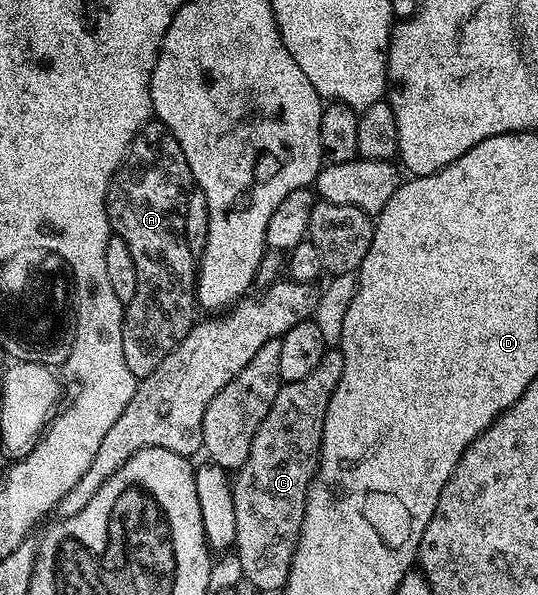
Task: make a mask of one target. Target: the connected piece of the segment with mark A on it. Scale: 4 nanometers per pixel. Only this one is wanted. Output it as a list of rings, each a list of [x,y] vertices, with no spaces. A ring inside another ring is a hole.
[[[147,123],[134,137],[126,159],[106,192],[113,236],[128,243],[136,263],[136,295],[125,302],[122,319],[124,363],[135,379],[152,375],[196,323],[196,253],[185,238],[186,200],[192,190],[188,159],[161,123]]]

